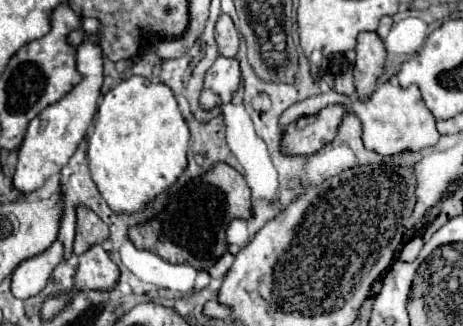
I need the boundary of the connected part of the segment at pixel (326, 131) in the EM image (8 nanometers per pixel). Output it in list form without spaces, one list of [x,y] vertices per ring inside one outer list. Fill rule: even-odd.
[[[330,104],[314,116],[298,118],[286,128],[282,150],[286,154],[302,156],[318,152],[324,144],[330,144],[336,138],[344,114],[346,114],[344,104]]]

